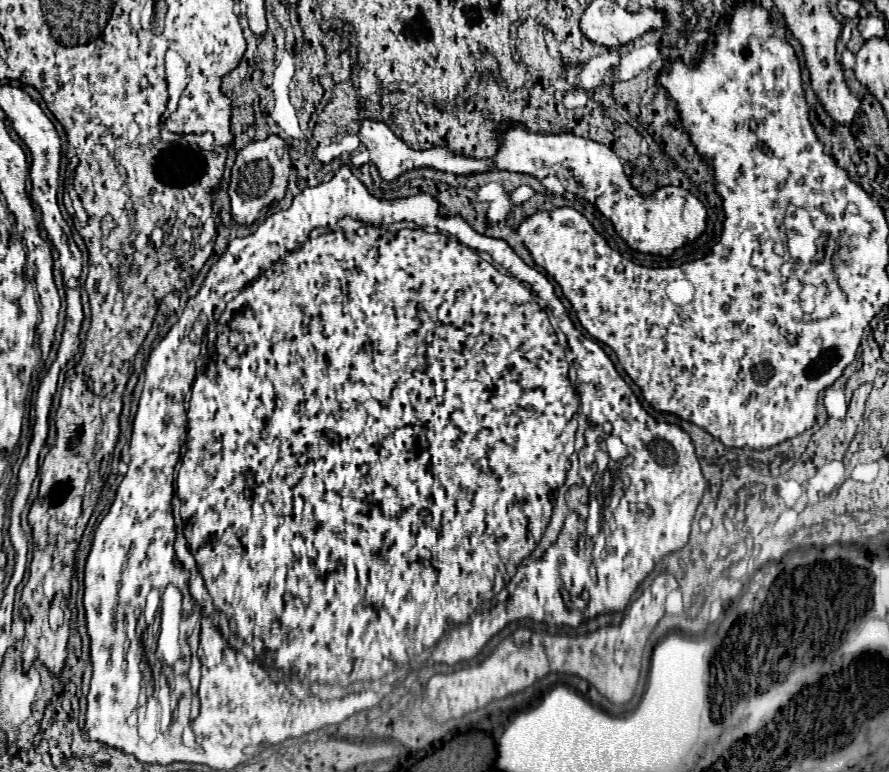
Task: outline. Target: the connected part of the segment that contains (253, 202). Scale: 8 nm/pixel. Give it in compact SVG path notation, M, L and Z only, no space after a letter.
M272 134L266 140L252 142L246 148L242 148L236 156L236 164L232 168L232 178L228 186L234 220L252 224L258 218L264 218L270 206L274 206L284 198L290 168L292 160L288 154L288 144L278 134Z

